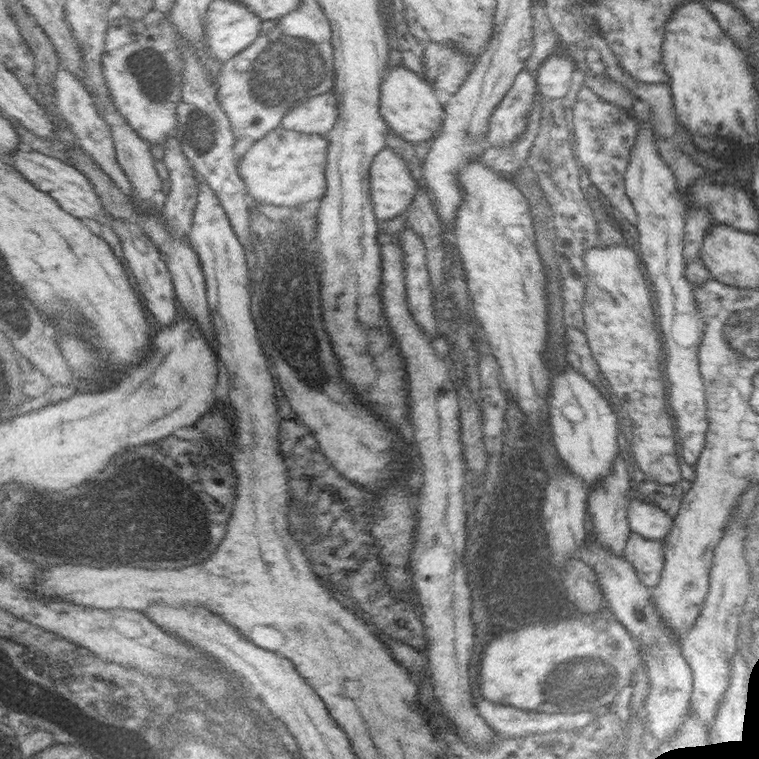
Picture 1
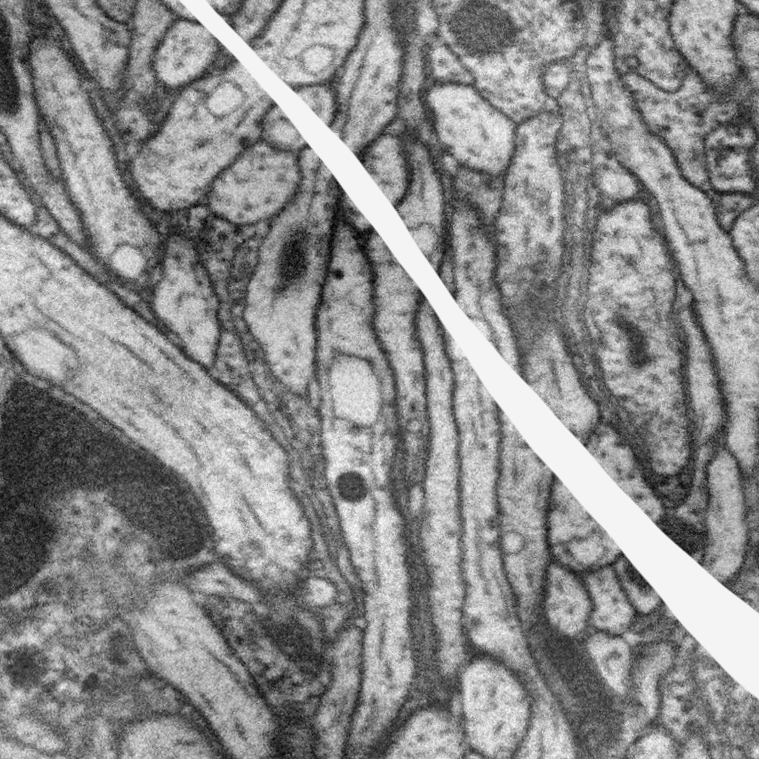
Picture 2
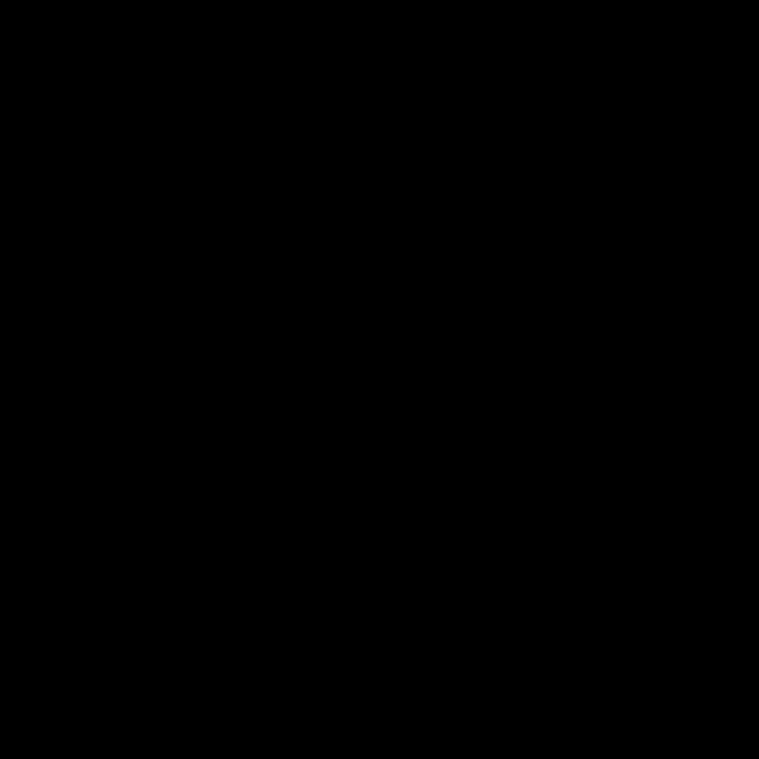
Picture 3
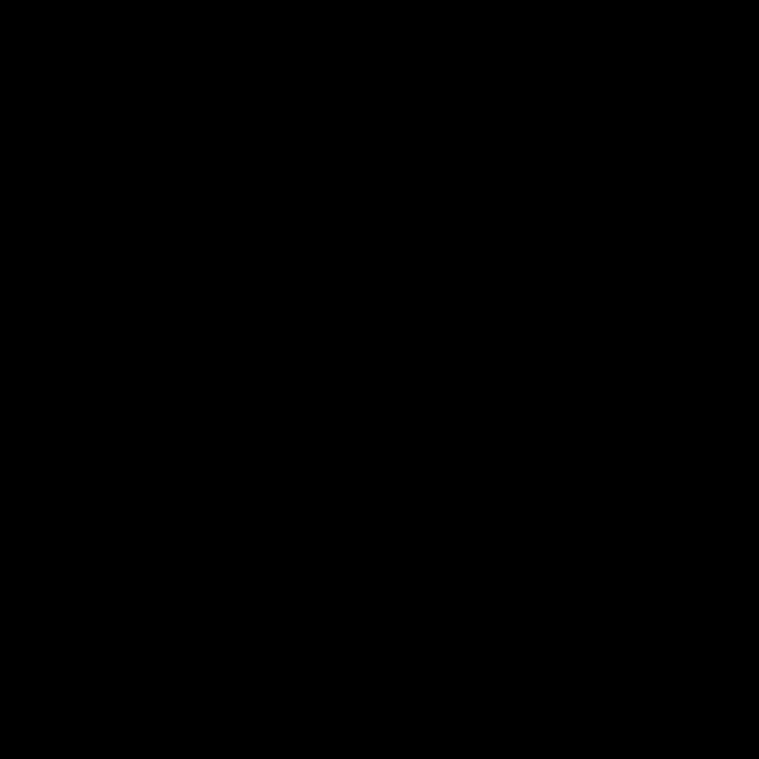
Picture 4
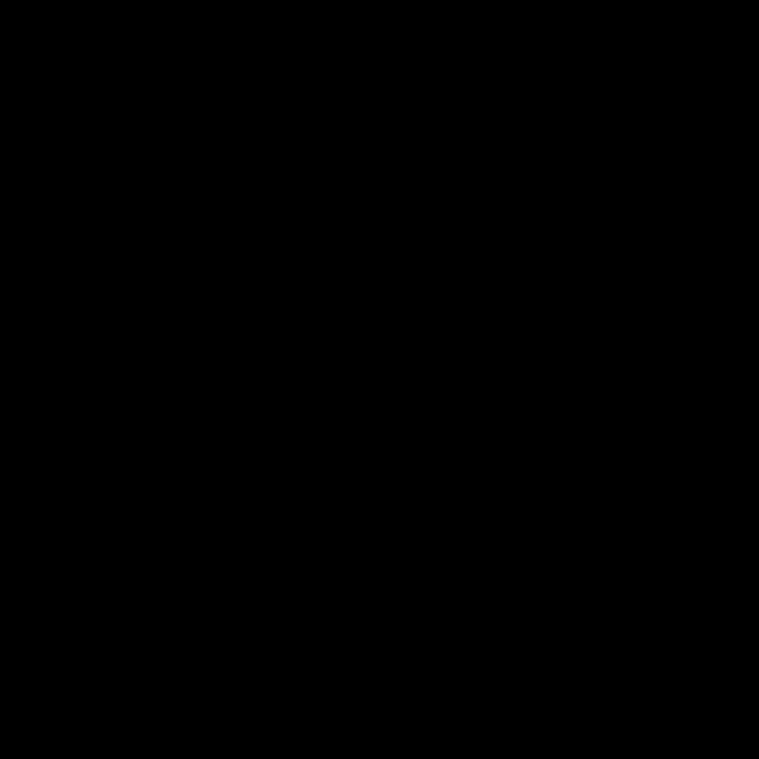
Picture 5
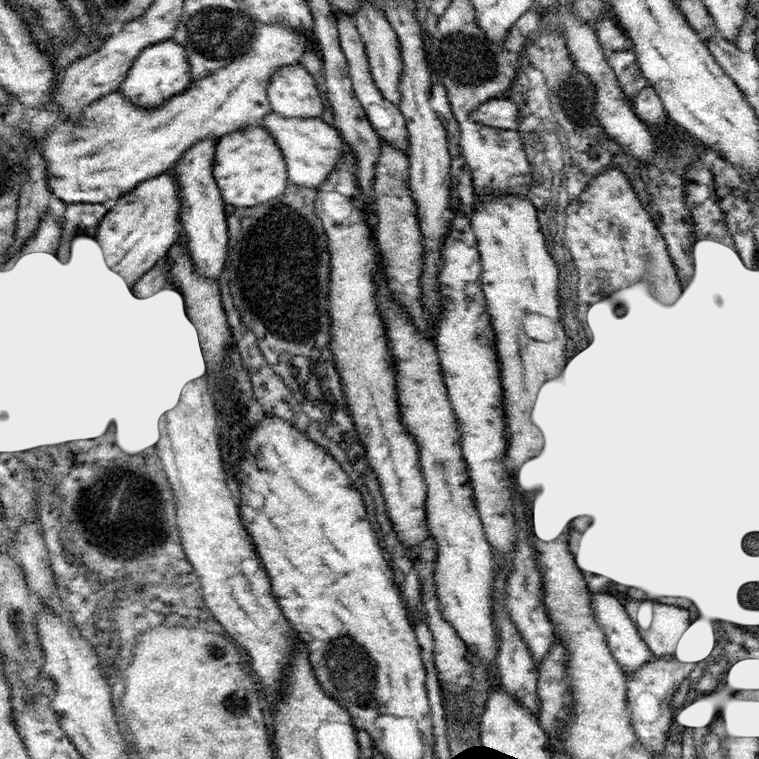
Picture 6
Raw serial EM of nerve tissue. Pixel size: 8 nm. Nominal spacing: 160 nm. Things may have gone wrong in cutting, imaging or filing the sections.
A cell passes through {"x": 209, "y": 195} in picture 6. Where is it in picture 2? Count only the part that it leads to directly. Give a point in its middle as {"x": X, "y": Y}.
{"x": 184, "y": 298}

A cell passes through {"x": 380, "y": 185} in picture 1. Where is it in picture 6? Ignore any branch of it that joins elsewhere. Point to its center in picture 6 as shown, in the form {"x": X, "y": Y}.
{"x": 313, "y": 149}

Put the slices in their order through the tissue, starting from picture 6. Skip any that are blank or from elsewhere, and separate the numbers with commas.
6, 2, 1

